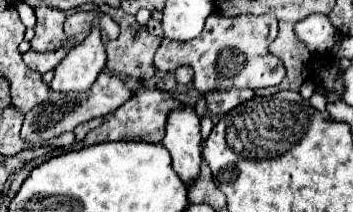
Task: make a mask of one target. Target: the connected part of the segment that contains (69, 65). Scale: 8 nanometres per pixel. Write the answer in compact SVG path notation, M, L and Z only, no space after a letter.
M93 29L89 37L81 45L75 45L55 67L55 77L49 87L59 93L85 93L93 87L105 65L107 53L101 43L101 33Z

